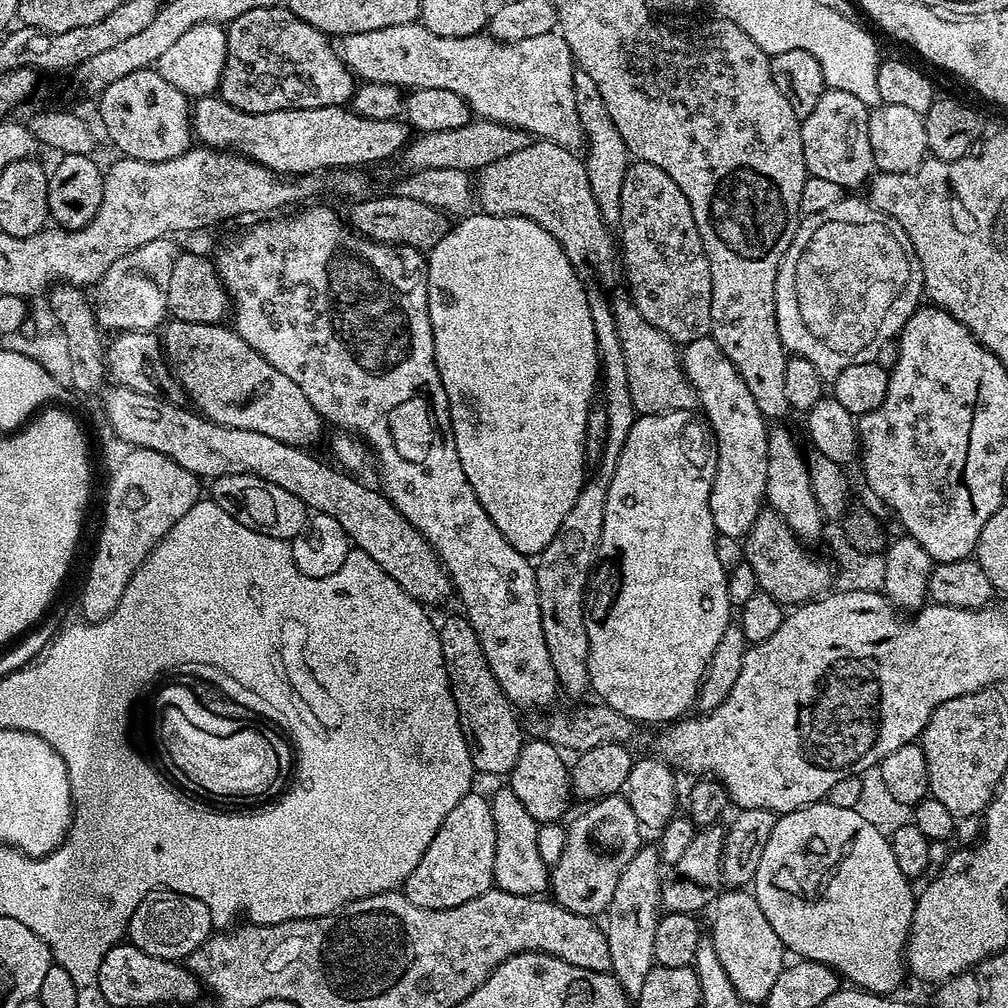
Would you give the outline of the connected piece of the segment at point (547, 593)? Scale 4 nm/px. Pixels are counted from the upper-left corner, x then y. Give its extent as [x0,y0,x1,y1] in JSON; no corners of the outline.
[534,288,638,700]

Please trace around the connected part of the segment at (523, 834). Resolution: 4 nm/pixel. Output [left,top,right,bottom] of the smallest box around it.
[490,786,550,897]

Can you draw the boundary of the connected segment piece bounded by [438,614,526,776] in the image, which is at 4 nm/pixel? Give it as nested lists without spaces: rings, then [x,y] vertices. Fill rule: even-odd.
[[[460,614],[448,616],[438,624],[438,643],[442,646],[442,658],[446,666],[448,684],[452,688],[454,706],[458,706],[458,718],[472,749],[472,767],[477,773],[485,772],[488,776],[500,776],[511,773],[514,762],[518,762],[520,747],[526,742],[526,736],[520,733],[520,726],[516,722],[517,709],[506,698],[502,686],[498,686],[498,678],[490,670],[486,662],[486,654],[482,654],[482,646],[478,642],[478,634],[474,634],[474,626]]]

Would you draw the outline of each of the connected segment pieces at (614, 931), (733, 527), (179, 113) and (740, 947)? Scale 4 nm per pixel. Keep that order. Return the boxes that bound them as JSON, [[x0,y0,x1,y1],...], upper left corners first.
[[603,846,662,1002],[682,336,769,538],[98,67,193,162],[710,888,786,1004]]

